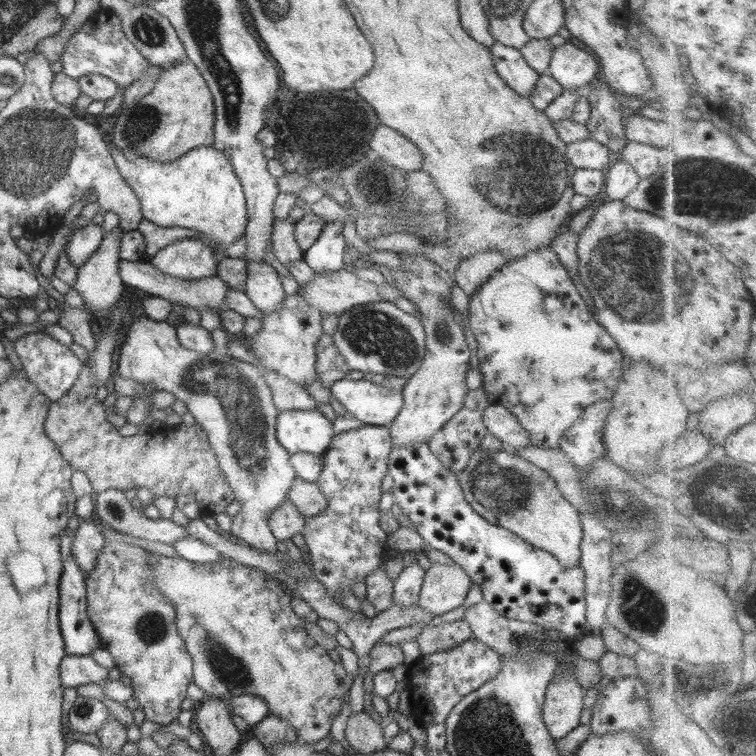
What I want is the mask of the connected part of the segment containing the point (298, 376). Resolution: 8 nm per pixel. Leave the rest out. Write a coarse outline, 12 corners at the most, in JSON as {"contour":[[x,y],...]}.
{"contour":[[300,292],[265,314],[249,350],[306,388],[323,316]]}

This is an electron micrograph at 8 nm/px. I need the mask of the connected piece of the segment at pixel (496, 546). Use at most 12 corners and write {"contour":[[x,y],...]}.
{"contour":[[428,442],[390,492],[498,614],[592,634],[585,573],[477,514]]}

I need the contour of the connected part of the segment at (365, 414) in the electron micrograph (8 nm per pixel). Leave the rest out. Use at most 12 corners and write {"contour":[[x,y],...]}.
{"contour":[[338,380],[334,396],[359,422],[390,424],[403,393],[367,380]]}

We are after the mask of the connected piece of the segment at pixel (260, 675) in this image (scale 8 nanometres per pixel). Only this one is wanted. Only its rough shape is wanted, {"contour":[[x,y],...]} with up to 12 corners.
{"contour":[[149,555],[206,697],[254,695],[312,744],[356,677],[287,585]]}

